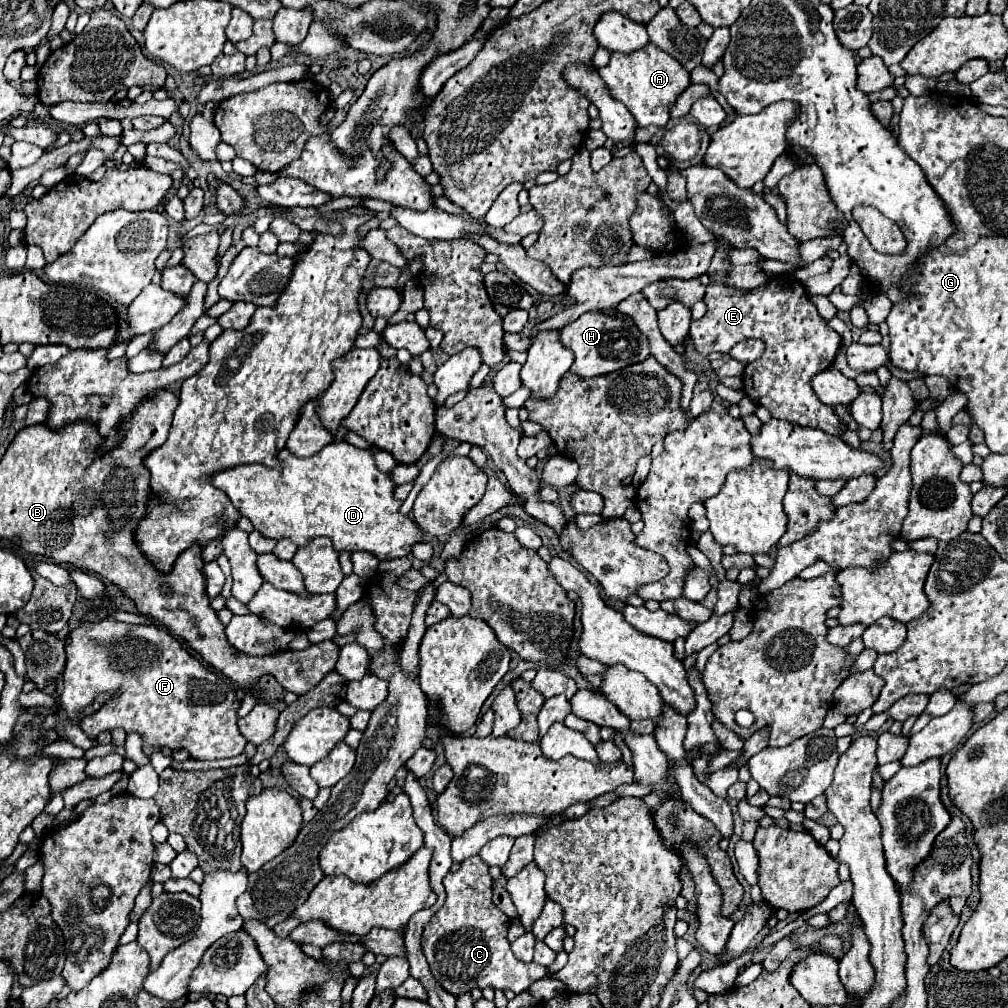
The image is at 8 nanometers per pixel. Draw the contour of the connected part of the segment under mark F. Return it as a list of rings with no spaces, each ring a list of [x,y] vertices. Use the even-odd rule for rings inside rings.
[[[100,621],[82,623],[74,629],[66,647],[66,669],[58,699],[62,713],[78,723],[88,737],[122,727],[128,733],[140,733],[146,745],[164,745],[172,751],[186,749],[198,761],[236,757],[248,743],[236,725],[240,699],[230,681],[208,671],[174,635],[156,625]],[[102,691],[120,691],[120,695],[102,705],[94,715],[78,717]]]

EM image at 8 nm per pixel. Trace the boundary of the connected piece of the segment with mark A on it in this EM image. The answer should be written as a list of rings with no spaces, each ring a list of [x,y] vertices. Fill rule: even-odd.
[[[648,43],[642,51],[610,53],[608,65],[600,67],[598,75],[606,81],[610,95],[628,107],[638,127],[664,127],[670,119],[670,107],[678,99],[678,95],[690,85],[690,73],[686,73],[674,57],[666,55],[654,43]]]

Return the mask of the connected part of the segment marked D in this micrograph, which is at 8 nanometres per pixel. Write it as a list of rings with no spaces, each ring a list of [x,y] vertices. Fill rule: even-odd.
[[[332,441],[320,453],[300,459],[288,449],[282,451],[282,467],[266,465],[240,465],[234,469],[220,471],[212,477],[212,485],[224,491],[232,505],[252,521],[254,529],[270,539],[290,539],[294,545],[302,547],[312,537],[326,535],[336,545],[336,551],[368,551],[378,559],[406,557],[412,553],[412,547],[422,541],[420,527],[400,513],[402,501],[394,499],[396,483],[390,473],[384,473],[376,467],[370,451],[362,451],[346,441]]]

